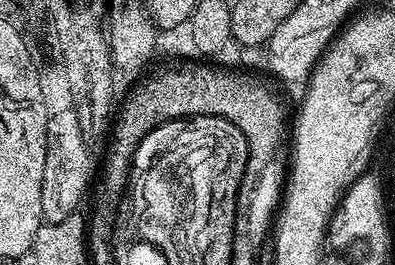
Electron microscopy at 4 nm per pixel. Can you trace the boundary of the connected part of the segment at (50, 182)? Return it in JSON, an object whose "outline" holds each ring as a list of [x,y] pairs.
{"outline":[[[66,106],[58,112],[56,109],[50,115],[47,122],[47,162],[43,166],[43,217],[48,223],[63,222],[63,218],[82,207],[81,199],[85,191],[87,196],[95,176],[95,164],[93,168],[89,146],[90,141],[80,129],[79,118],[72,107]]]}

